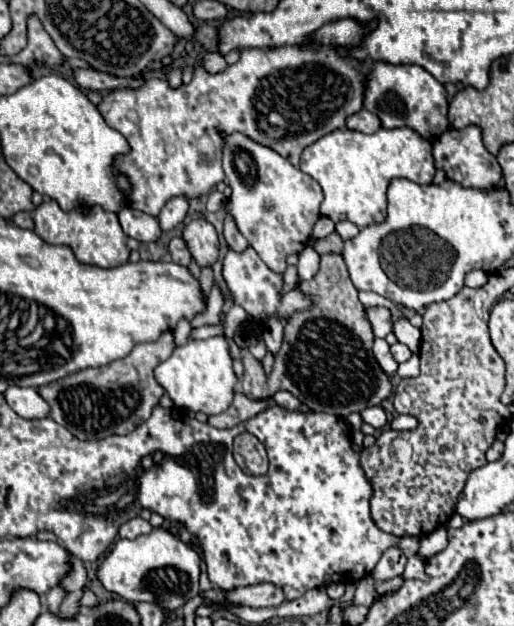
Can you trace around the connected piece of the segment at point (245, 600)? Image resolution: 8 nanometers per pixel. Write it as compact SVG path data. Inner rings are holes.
M274 584L240 586L226 592L226 602L250 608L270 608L270 606L280 606L284 602L284 592Z

